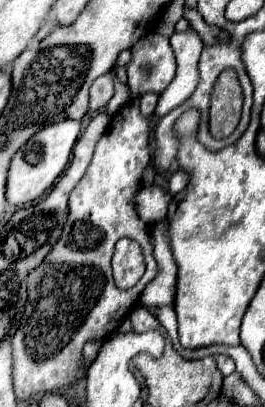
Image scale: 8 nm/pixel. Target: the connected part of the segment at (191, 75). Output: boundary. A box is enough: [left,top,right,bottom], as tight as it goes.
[155,28,203,118]

